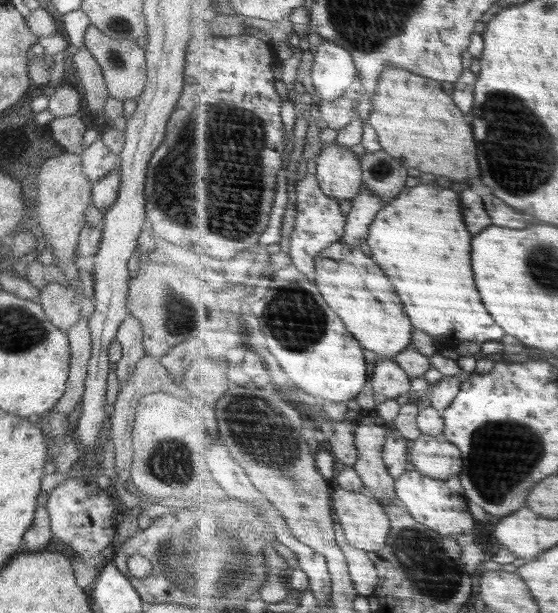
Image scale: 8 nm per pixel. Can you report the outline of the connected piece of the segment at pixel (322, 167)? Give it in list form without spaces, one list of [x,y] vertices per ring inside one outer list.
[[[336,140],[331,146],[326,146],[322,154],[316,158],[317,176],[322,189],[330,197],[353,203],[361,195],[365,185],[363,177],[362,156],[356,156],[351,147],[342,145]]]

